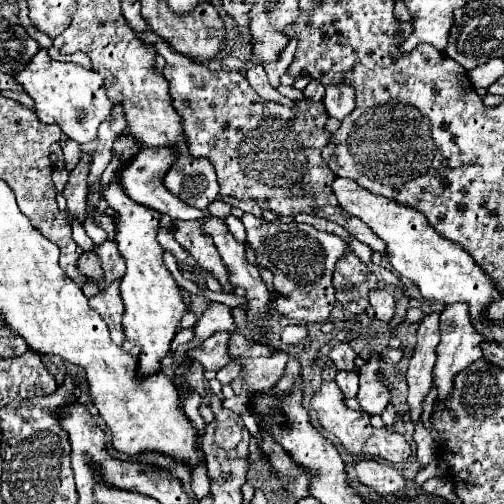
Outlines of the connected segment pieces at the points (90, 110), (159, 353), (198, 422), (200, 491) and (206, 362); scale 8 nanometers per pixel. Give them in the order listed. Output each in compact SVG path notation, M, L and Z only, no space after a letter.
M40 50L24 68L16 70L14 78L18 84L22 84L24 92L34 100L34 112L38 120L42 124L60 126L68 138L80 144L94 140L100 122L110 120L114 104L106 96L106 88L102 86L102 76L90 68L72 62L58 62L50 58L48 50Z
M112 178L112 182L104 188L104 198L108 206L116 212L114 214L114 222L116 222L114 242L126 262L126 274L120 282L120 294L126 308L124 320L122 320L125 340L129 341L133 347L142 346L140 374L150 376L152 372L160 370L160 360L170 352L170 342L186 312L186 304L182 302L178 284L174 282L172 274L162 262L164 250L160 248L156 240L162 214L152 212L152 208L144 208L142 204L136 204L134 200L130 200L118 178Z
M188 392L186 396L190 396L190 398L186 398L184 400L184 412L186 412L186 416L190 418L190 422L194 424L194 428L200 432L200 436L198 436L198 442L202 440L202 432L204 432L204 420L202 420L202 416L200 416L200 412L198 412L198 406L202 404L202 398L200 396L196 396L196 392Z
M200 464L198 468L194 468L192 474L192 492L196 496L196 500L202 500L210 494L210 478L206 474L206 466Z
M216 332L202 346L190 350L188 356L198 360L204 366L204 370L218 372L226 364L234 362L234 358L230 358L230 354L228 354L228 338L230 338L228 332Z

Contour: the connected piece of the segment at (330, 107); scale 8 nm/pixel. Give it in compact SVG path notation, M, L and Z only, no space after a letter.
M348 84L326 86L324 106L328 110L328 116L342 120L354 110L354 88Z

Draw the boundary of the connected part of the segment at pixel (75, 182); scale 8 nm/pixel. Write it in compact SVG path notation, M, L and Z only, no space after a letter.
M82 156L80 162L70 172L70 180L64 188L64 198L68 200L68 212L76 216L80 222L86 214L86 196L88 196L88 170L90 170L90 158Z

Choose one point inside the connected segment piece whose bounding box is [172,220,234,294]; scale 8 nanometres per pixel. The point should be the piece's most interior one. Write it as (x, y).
(188, 235)

